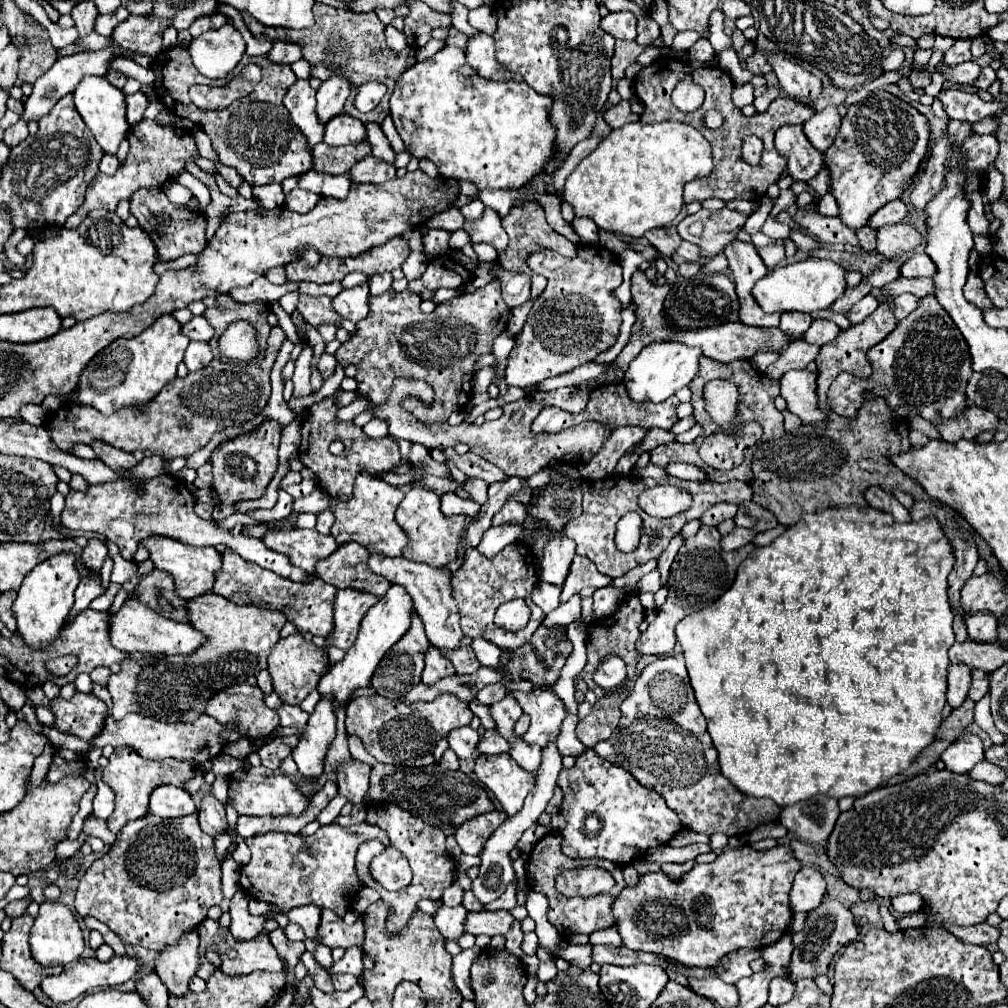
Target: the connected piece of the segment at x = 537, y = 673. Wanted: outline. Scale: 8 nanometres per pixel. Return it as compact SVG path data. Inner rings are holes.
M540 626L534 636L514 652L510 666L500 664L500 670L506 672L512 680L528 678L534 682L534 686L552 686L572 652L572 644L570 640L564 640L554 648L546 648L544 638L550 630L552 628Z

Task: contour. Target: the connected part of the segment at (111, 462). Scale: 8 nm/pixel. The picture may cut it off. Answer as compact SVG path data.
M92 442L90 446L92 446L94 454L114 470L124 470L124 468L136 466L136 458L132 454L128 454L124 450L118 450L118 448L114 448L106 442Z

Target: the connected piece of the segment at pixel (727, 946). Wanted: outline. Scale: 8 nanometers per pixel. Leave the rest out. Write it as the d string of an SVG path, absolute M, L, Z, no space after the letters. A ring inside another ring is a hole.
M742 846L738 850L724 850L712 864L696 864L680 880L670 880L664 872L646 874L636 888L624 888L616 898L612 906L616 928L626 948L664 954L686 966L716 966L730 952L740 948L762 950L788 932L794 916L790 910L790 886L800 866L788 846L762 852L752 846Z

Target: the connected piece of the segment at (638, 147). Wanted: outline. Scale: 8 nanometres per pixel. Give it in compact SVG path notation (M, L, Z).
M664 120L656 124L632 122L632 124L624 124L618 130L612 130L612 134L606 140L602 140L598 148L576 166L576 170L566 180L564 198L574 206L576 216L592 218L600 230L610 230L610 232L640 238L648 230L670 226L686 204L682 198L684 184L698 178L706 178L712 170L714 170L714 160L712 160L710 142L706 142L704 134L694 126L684 122L672 122L672 120Z

